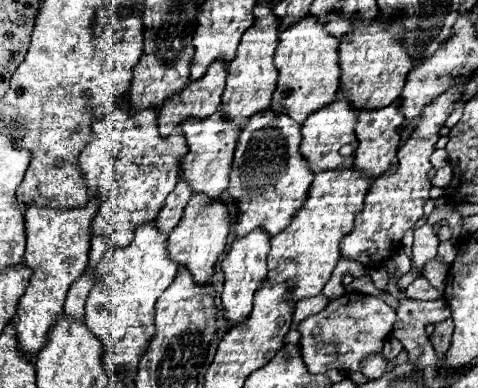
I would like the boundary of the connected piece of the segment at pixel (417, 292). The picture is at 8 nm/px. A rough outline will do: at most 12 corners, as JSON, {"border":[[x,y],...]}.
{"border":[[416,278],[406,290],[408,298],[436,300],[440,294],[426,278]]}

